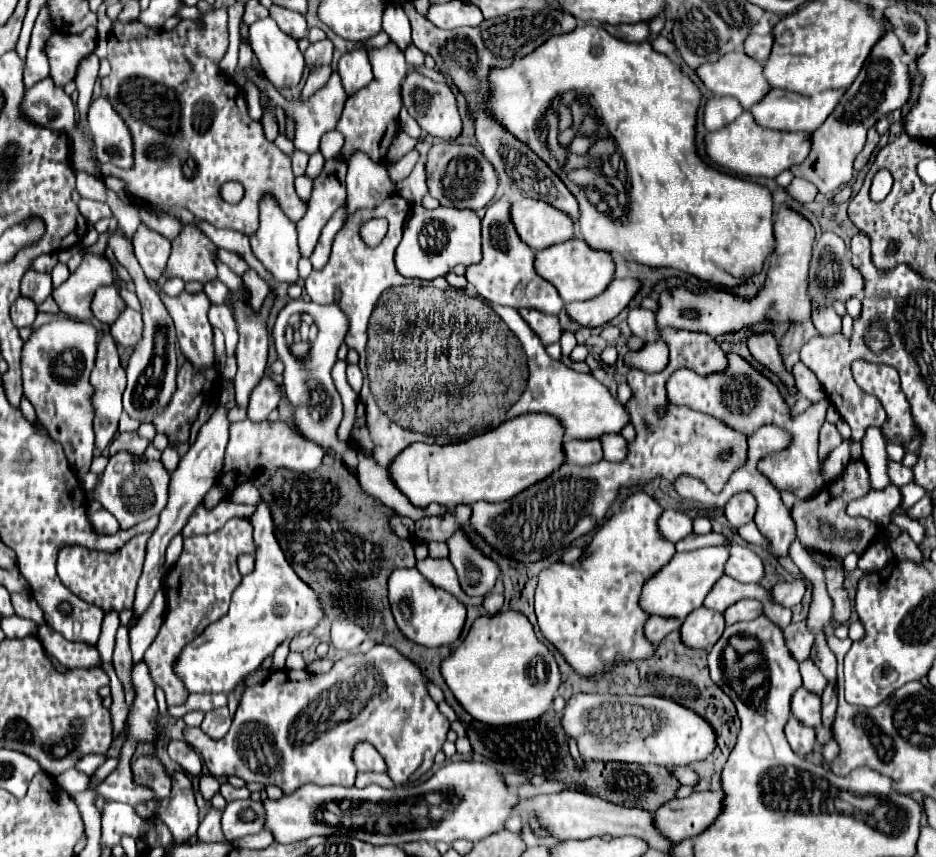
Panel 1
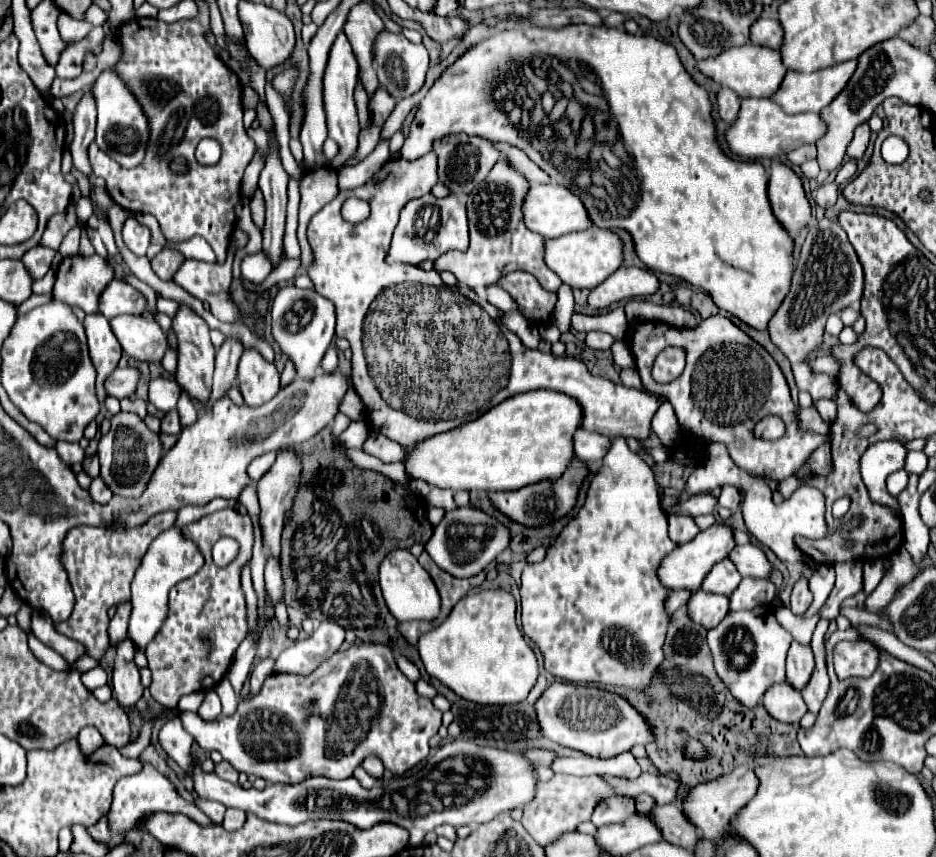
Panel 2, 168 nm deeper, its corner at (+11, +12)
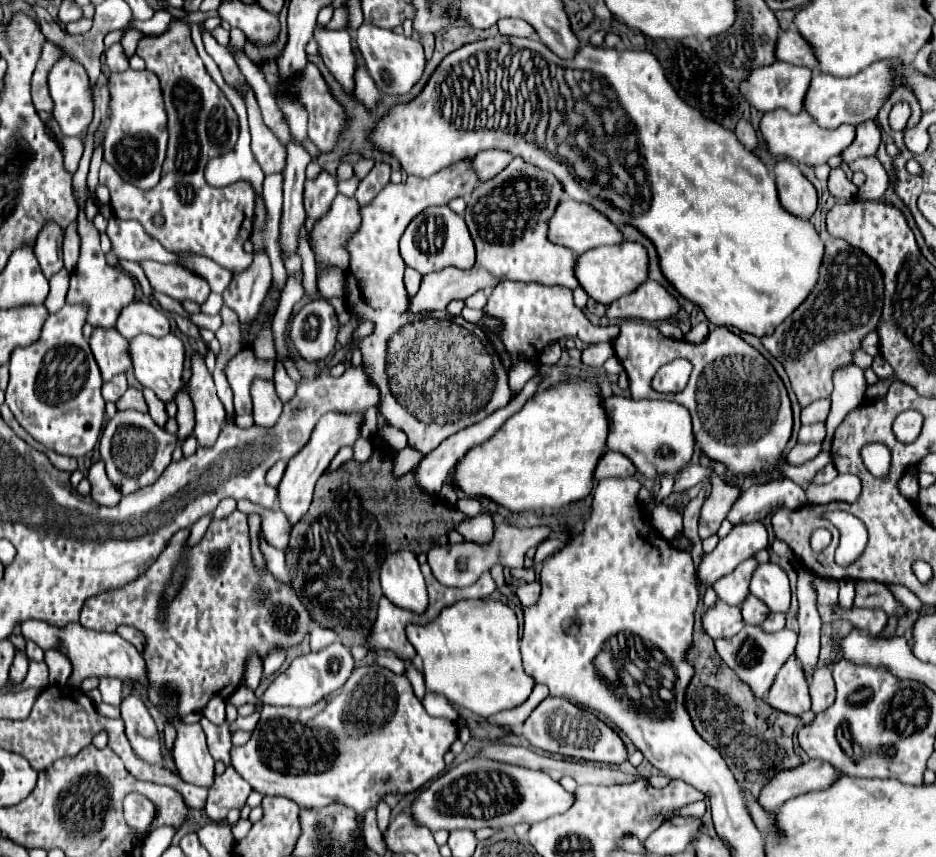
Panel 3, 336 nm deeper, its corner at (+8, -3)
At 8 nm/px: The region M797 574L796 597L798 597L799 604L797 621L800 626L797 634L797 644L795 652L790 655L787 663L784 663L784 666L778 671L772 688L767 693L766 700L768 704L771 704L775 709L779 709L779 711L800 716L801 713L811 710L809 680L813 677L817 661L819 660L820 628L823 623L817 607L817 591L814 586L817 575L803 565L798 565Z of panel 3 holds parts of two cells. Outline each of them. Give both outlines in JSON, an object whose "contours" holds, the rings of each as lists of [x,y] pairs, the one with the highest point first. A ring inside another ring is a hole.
{"contours":[[[[806,566],[797,567],[796,597],[798,597],[799,611],[797,644],[795,652],[797,662],[803,667],[806,678],[811,680],[819,660],[820,635],[822,620],[817,607],[817,591],[814,586],[816,574]]],[[[796,654],[790,655],[778,671],[766,700],[775,709],[796,716],[811,710],[809,679],[797,662]]]]}

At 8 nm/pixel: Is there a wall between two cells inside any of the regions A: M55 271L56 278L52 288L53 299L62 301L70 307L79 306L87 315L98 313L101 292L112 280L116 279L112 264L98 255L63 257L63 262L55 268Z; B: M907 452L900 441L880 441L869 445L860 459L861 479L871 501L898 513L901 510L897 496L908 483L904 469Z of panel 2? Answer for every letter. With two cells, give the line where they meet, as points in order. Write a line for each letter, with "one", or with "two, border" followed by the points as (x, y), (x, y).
A: one
B: two, border (903, 469), (893, 471), (885, 479), (886, 489), (896, 497)

